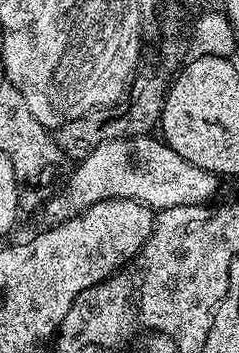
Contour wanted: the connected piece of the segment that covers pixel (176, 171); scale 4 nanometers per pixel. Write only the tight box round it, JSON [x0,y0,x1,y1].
[46,134,220,221]

